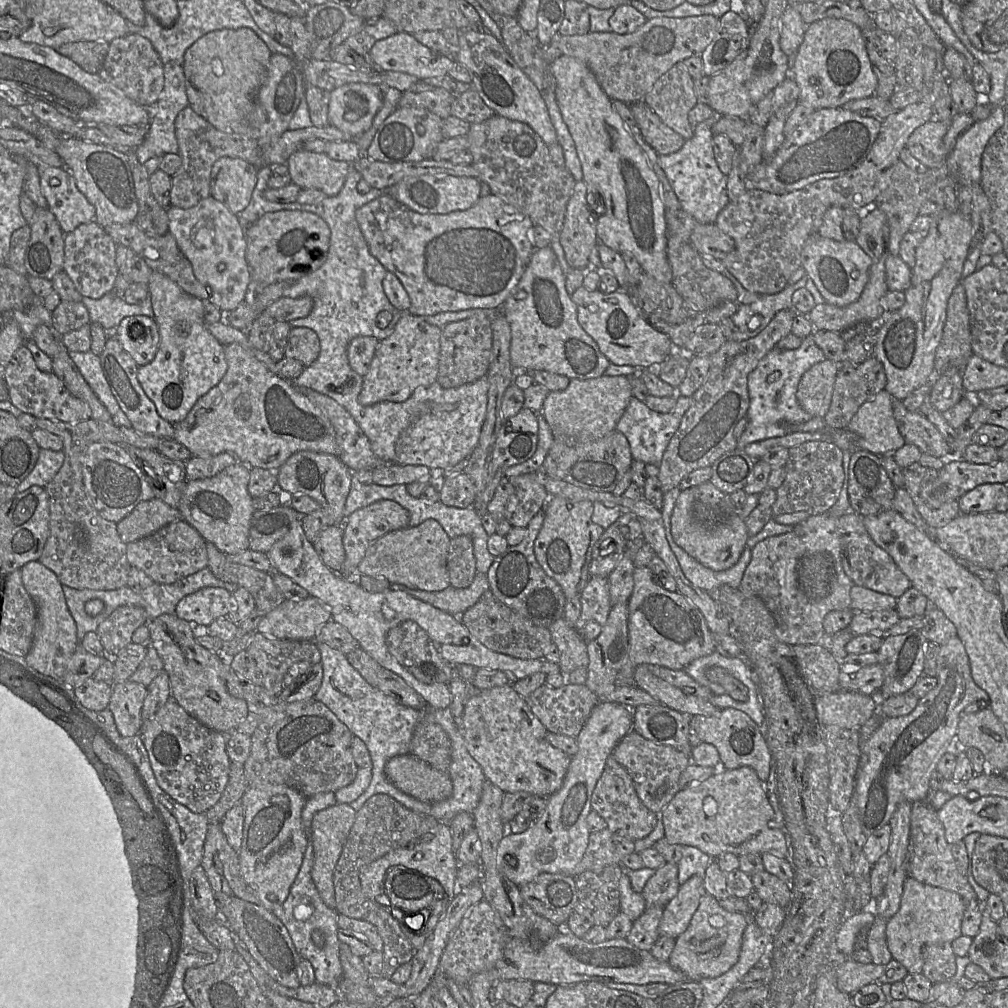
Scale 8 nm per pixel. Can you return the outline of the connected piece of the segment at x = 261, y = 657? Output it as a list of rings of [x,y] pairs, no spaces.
[[[261,633],[255,634],[245,651],[255,660],[262,674],[262,687],[272,696],[283,690],[283,678],[293,664],[321,662],[315,641],[274,639]]]

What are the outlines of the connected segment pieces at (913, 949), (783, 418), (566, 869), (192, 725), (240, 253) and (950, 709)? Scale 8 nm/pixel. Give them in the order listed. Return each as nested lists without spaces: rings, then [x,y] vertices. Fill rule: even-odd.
[[[907,877],[903,885],[900,908],[886,922],[886,942],[893,959],[900,962],[908,973],[922,973],[924,946],[952,943],[960,937],[965,909],[966,904],[957,893]]]
[[[813,333],[802,340],[797,349],[773,348],[758,363],[748,375],[748,393],[750,404],[747,412],[747,426],[738,438],[738,448],[746,445],[788,434],[784,428],[786,422],[806,422],[814,416],[806,412],[799,404],[796,396],[798,384],[803,374],[814,364],[826,359],[823,351],[816,345]],[[778,371],[780,377],[775,382],[768,382],[767,378]]]
[[[599,701],[593,708],[583,728],[575,738],[577,753],[571,757],[563,784],[558,791],[547,797],[547,806],[543,814],[525,832],[511,834],[508,831],[501,839],[496,866],[516,886],[521,887],[531,882],[542,873],[564,874],[573,877],[573,871],[582,860],[587,849],[590,831],[587,816],[592,811],[591,798],[595,785],[601,777],[606,761],[619,741],[633,729],[632,710],[618,703]]]
[[[170,698],[143,723],[141,735],[157,782],[166,793],[195,813],[206,813],[219,801],[231,764],[223,733],[209,729]]]
[[[211,196],[188,209],[170,205],[167,216],[169,232],[192,264],[195,277],[209,290],[207,300],[223,312],[235,310],[245,300],[251,283],[251,272],[246,260],[245,228],[238,216]]]
[[[958,636],[940,646],[936,661],[937,685],[935,688],[919,699],[917,706],[910,714],[883,718],[863,747],[855,777],[854,792],[859,824],[867,837],[885,825],[889,825],[893,813],[901,802],[927,801],[932,792],[929,787],[930,776],[936,770],[940,758],[948,750],[952,750],[959,719],[965,707],[978,700],[989,702],[987,692],[981,689],[972,678],[967,652]]]

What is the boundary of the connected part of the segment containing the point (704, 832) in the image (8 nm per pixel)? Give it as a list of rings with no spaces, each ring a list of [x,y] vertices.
[[[742,766],[720,769],[706,780],[679,790],[659,813],[664,825],[664,837],[672,844],[696,847],[713,859],[725,853],[732,853],[738,857],[749,853],[771,853],[788,858],[786,836],[776,827],[774,810],[768,801],[763,783],[752,768]]]

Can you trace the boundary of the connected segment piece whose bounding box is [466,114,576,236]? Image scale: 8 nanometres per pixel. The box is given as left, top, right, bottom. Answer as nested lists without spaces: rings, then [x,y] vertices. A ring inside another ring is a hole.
[[[494,115],[488,120],[485,120],[481,123],[471,123],[470,129],[468,134],[466,135],[469,140],[469,147],[468,151],[471,152],[473,156],[473,162],[471,165],[475,167],[475,169],[478,172],[478,179],[481,182],[485,182],[489,185],[491,193],[502,198],[506,202],[510,203],[511,205],[518,208],[520,211],[522,211],[524,214],[526,214],[532,221],[532,223],[536,226],[541,226],[547,231],[549,231],[554,236],[557,236],[558,233],[561,231],[565,213],[566,213],[566,207],[567,203],[570,199],[570,196],[573,192],[574,185],[576,183],[576,180],[574,179],[573,175],[569,172],[569,170],[564,166],[558,166],[556,165],[550,155],[549,155],[549,148],[545,144],[545,142],[542,140],[542,138],[527,124],[519,121],[514,121],[511,119],[508,119],[506,117],[502,117],[499,115]]]

